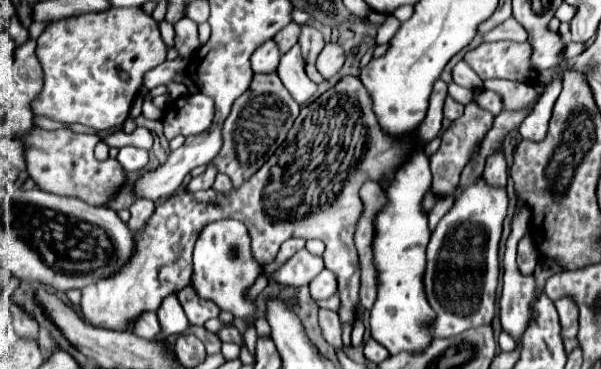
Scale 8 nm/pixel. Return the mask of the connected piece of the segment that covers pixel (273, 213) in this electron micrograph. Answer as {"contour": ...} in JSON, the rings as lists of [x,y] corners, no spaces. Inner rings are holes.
{"contour":[[[354,75],[340,79],[332,89],[302,107],[286,141],[276,149],[268,163],[260,167],[254,179],[244,183],[244,187],[234,189],[228,195],[216,193],[214,189],[196,193],[178,191],[156,205],[146,231],[136,237],[136,259],[132,259],[120,275],[112,275],[112,279],[82,291],[80,309],[84,319],[100,329],[130,331],[128,325],[142,313],[156,313],[166,295],[184,289],[190,283],[192,249],[198,231],[206,223],[230,217],[240,219],[248,227],[252,253],[260,265],[272,263],[280,245],[290,237],[324,241],[324,267],[334,271],[338,279],[338,295],[342,301],[338,313],[340,321],[352,323],[360,305],[360,265],[354,243],[356,225],[364,211],[360,187],[366,181],[376,181],[386,187],[400,165],[410,159],[412,151],[438,137],[444,97],[446,83],[438,79],[424,121],[412,135],[396,139],[380,127],[372,109],[372,97],[362,81]],[[298,213],[304,213],[304,217],[298,217]]]}

